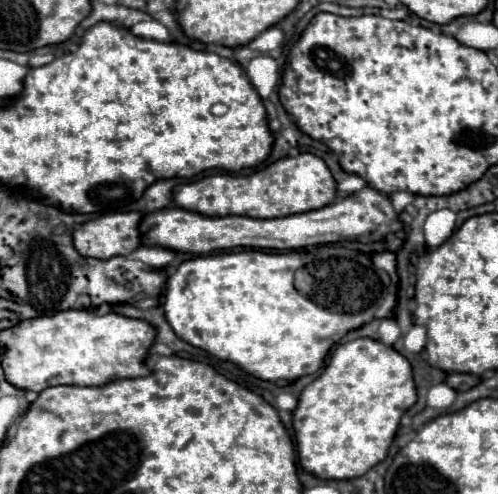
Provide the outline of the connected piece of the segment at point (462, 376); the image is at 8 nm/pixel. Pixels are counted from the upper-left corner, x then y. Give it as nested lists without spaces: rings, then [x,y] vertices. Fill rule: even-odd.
[[[448,373],[446,375],[446,385],[452,387],[454,391],[468,391],[470,387],[474,387],[480,379],[472,377],[472,375],[466,375],[466,373]]]

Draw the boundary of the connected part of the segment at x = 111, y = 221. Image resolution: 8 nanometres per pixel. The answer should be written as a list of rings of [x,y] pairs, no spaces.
[[[108,213],[86,221],[72,231],[74,249],[84,257],[110,259],[116,255],[128,255],[138,249],[138,225],[140,213]]]

